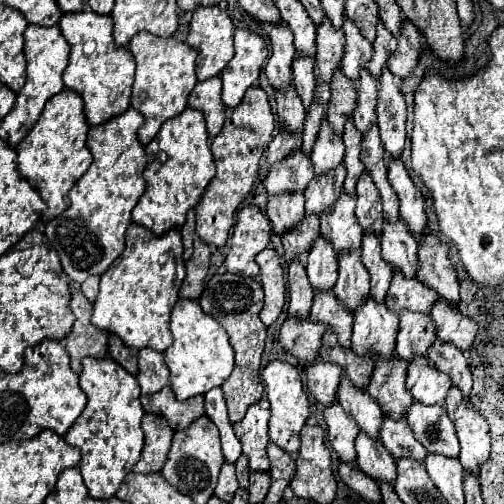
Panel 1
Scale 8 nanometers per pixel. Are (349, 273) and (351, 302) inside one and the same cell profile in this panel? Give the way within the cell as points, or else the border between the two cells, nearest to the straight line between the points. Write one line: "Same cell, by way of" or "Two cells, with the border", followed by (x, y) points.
Same cell, by way of (351, 278)

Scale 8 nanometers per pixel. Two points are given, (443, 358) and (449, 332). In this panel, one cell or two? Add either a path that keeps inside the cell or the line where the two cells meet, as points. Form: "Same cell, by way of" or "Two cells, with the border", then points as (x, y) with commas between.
Two cells, with the border (436, 338), (442, 339), (443, 341), (445, 341), (445, 343), (452, 343), (453, 345), (459, 347), (459, 349), (462, 349), (464, 352), (467, 353)

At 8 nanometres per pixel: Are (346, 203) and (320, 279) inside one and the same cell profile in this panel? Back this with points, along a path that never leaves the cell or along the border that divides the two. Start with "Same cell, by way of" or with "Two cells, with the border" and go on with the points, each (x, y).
Two cells, with the border (320, 234), (323, 234), (323, 237), (325, 237), (325, 239), (328, 239), (328, 242), (331, 242), (333, 244), (333, 247), (338, 252)

